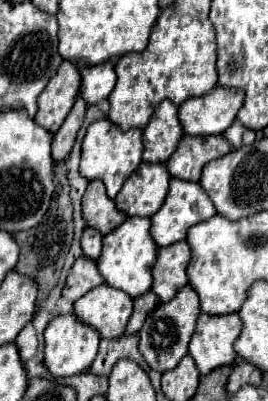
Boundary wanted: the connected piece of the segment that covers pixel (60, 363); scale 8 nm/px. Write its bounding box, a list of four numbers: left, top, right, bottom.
[45,312,99,378]

